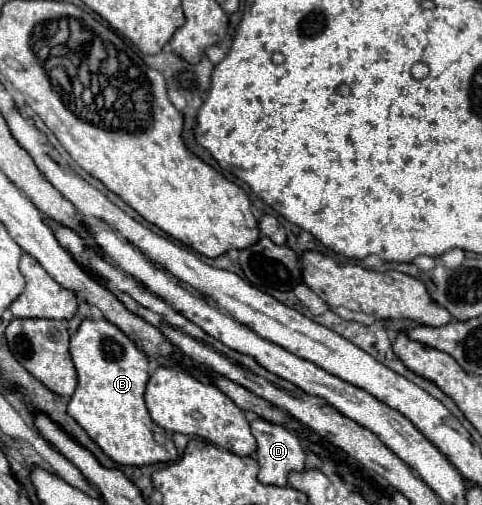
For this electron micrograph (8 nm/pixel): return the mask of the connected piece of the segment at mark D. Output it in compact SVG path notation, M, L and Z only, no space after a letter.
M256 419L252 423L252 435L258 441L260 483L286 487L290 471L304 471L306 451L296 433L266 419Z

